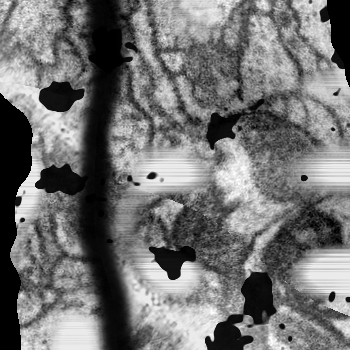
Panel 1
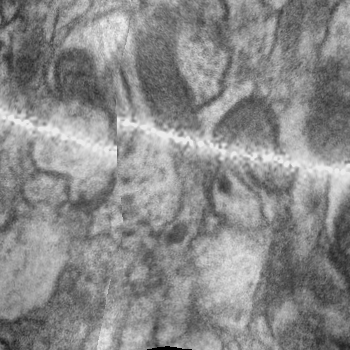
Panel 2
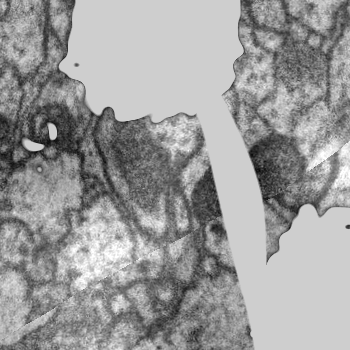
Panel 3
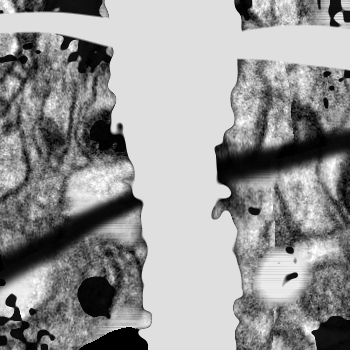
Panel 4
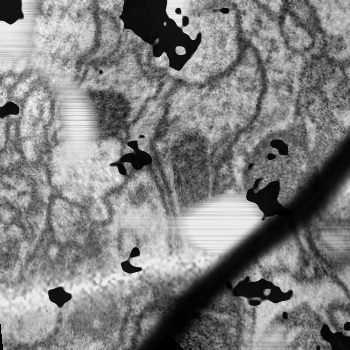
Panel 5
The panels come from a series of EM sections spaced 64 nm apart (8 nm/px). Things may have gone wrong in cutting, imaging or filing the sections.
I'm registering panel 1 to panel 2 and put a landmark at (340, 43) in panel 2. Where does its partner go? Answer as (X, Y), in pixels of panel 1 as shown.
(263, 94)

